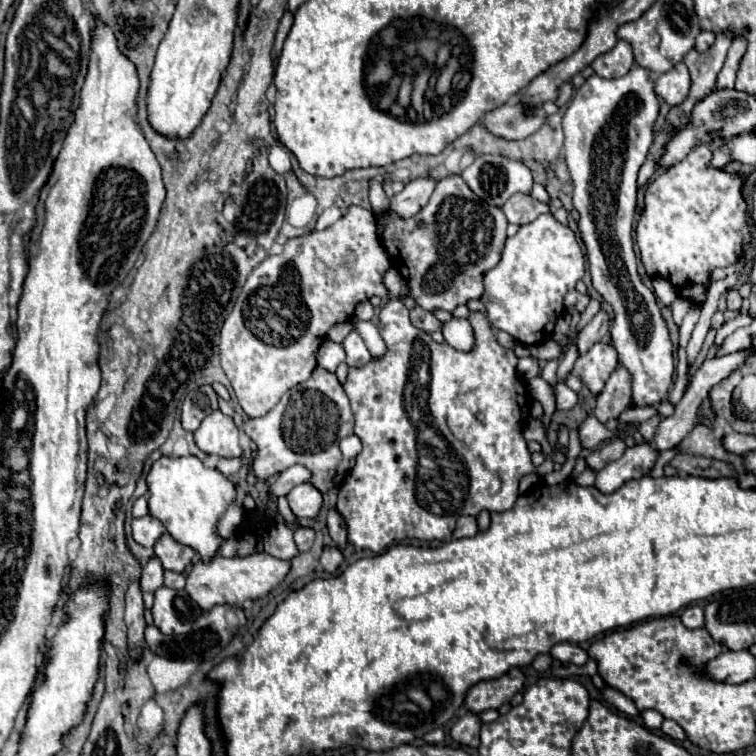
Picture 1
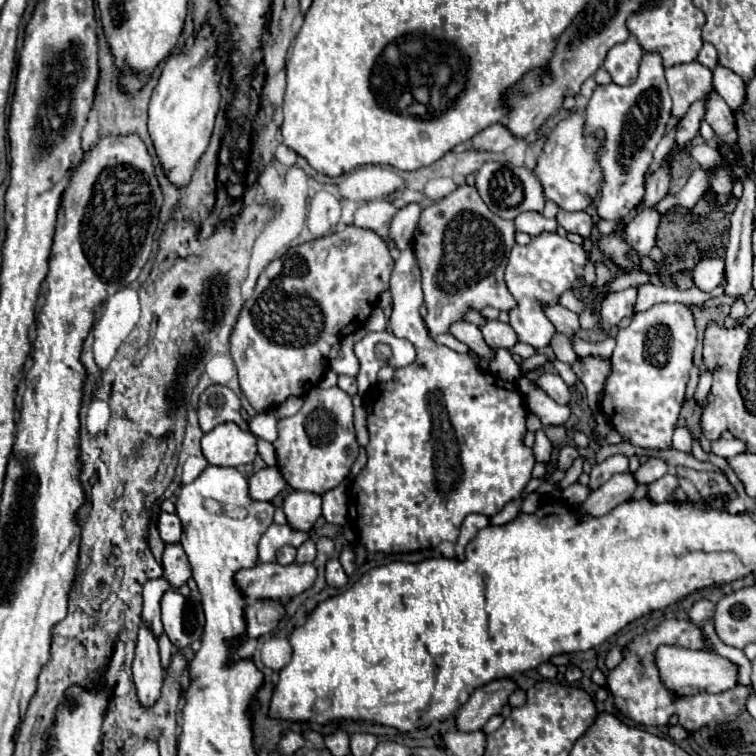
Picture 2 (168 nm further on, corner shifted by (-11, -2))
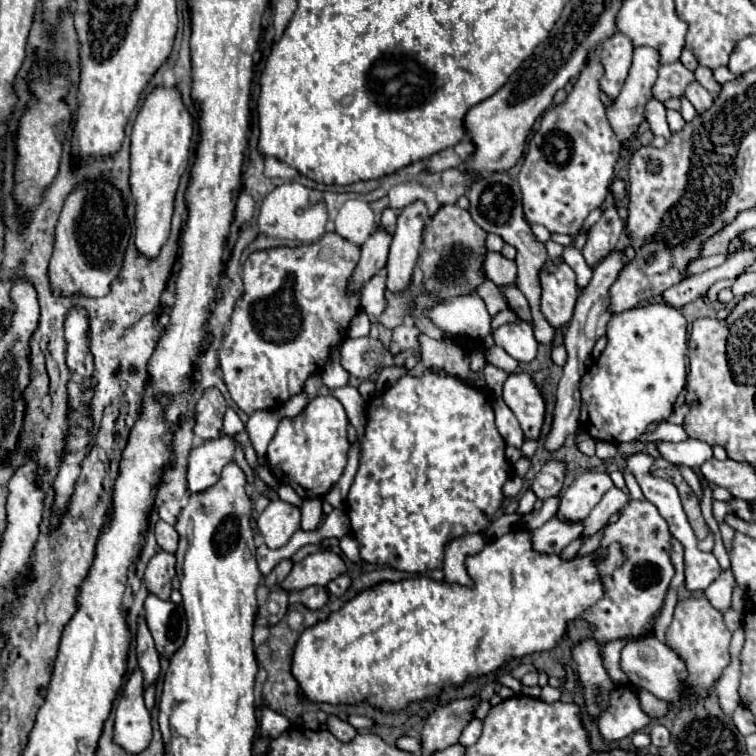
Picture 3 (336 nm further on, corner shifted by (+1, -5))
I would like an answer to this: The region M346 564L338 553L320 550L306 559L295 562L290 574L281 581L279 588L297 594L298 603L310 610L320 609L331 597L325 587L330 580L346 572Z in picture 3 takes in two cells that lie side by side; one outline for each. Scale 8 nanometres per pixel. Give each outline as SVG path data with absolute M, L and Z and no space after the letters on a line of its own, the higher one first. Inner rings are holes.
M320 550L306 559L295 562L290 574L281 581L279 588L290 594L298 594L311 585L326 586L330 580L346 572L346 564L338 553Z
M311 585L310 587L306 587L306 589L299 591L297 597L300 597L297 601L302 606L310 608L310 610L318 610L328 602L331 595L325 586Z

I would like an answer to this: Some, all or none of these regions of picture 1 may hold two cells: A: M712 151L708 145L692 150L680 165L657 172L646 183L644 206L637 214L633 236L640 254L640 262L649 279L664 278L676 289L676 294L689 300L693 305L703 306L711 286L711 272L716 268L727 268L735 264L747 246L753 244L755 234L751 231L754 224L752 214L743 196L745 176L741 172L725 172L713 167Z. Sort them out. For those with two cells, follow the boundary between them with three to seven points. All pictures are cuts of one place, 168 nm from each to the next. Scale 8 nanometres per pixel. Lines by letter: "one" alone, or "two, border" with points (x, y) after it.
A: one

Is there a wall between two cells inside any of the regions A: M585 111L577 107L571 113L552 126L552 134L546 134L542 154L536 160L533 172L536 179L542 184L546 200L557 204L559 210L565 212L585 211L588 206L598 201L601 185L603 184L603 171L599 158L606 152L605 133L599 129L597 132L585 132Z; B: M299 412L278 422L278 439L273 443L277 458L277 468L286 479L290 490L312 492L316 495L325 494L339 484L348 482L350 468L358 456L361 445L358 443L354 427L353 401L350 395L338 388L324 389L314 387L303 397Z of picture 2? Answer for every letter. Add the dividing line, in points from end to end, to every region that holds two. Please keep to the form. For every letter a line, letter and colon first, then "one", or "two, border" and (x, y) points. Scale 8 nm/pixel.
A: one
B: one

